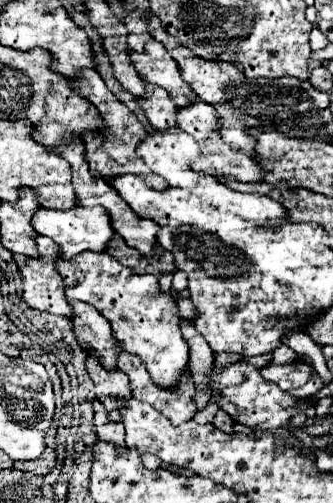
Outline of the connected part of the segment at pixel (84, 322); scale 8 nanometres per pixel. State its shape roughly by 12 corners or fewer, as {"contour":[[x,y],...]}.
{"contour":[[69,301],[81,347],[105,369],[117,369],[123,349],[107,319],[91,305]]}

